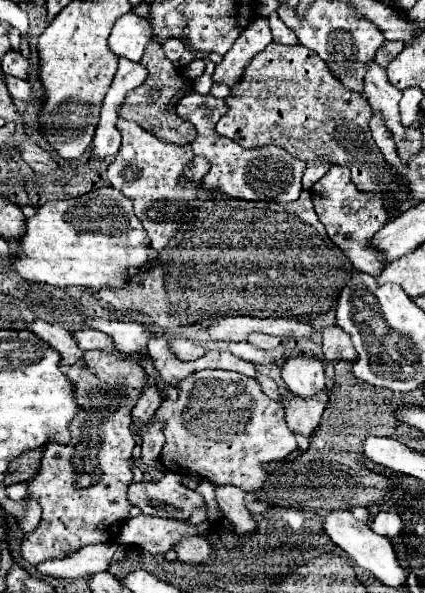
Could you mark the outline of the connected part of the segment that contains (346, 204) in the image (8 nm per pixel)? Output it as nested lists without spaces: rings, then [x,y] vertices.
[[[332,166],[330,172],[310,188],[310,194],[314,210],[324,224],[328,238],[348,256],[356,270],[378,276],[384,268],[384,260],[380,250],[372,244],[372,238],[388,220],[388,210],[382,196],[372,198],[364,192],[358,192],[354,182],[350,180],[350,170],[346,170],[344,166]]]

